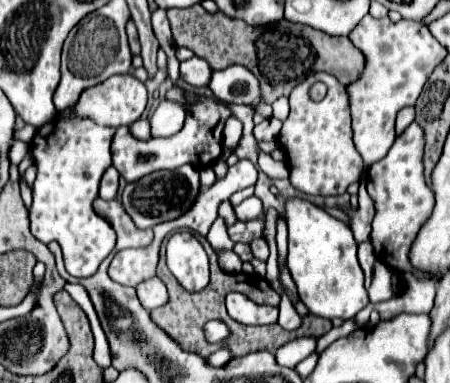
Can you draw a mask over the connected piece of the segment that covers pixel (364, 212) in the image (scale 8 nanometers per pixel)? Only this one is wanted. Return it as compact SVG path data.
M363 180L359 185L358 204L359 210L357 210L357 212L353 212L351 208L349 208L349 210L345 210L345 212L353 218L353 222L351 222L351 230L353 230L355 240L357 240L357 242L363 242L363 240L369 240L371 220L373 220L373 214L375 214L373 200L369 198L365 180Z

